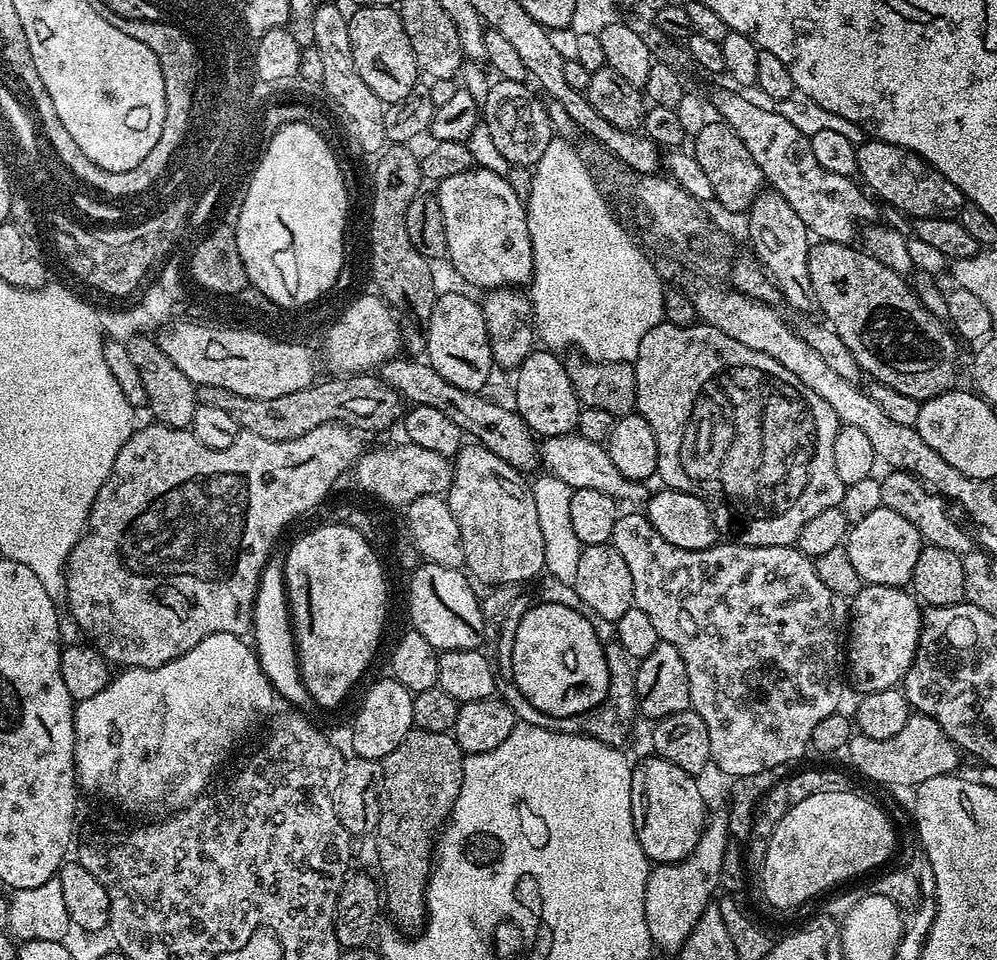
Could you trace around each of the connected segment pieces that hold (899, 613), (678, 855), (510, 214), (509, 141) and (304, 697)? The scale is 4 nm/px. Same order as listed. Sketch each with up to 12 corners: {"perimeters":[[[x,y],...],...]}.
{"perimeters":[[[904,588],[851,599],[850,676],[864,695],[897,687],[923,611]],[[635,761],[630,810],[653,865],[677,864],[706,823],[693,773]],[[473,166],[438,184],[447,259],[480,290],[532,279],[526,204]],[[523,80],[489,83],[482,126],[509,166],[535,166],[554,138]],[[279,559],[260,575],[251,631],[277,697],[304,710],[296,638]]]}

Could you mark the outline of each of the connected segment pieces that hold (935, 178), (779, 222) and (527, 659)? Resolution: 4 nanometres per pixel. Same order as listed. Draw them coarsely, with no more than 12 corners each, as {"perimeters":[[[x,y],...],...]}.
{"perimeters":[[[856,145],[877,201],[918,220],[954,220],[966,202],[916,153]],[[782,194],[748,207],[755,259],[783,303],[816,308],[808,227]],[[536,602],[519,617],[511,682],[544,714],[608,694],[587,616]]]}

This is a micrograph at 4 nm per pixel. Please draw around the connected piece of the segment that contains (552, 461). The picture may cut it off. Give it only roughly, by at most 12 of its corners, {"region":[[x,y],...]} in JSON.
{"region":[[543,437],[539,461],[566,486],[643,503],[604,444]]}

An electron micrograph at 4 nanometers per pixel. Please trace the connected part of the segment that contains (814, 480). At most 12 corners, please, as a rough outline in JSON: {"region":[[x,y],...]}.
{"region":[[662,322],[638,414],[667,487],[721,492],[750,547],[795,545],[846,487],[840,420],[786,366]]}

